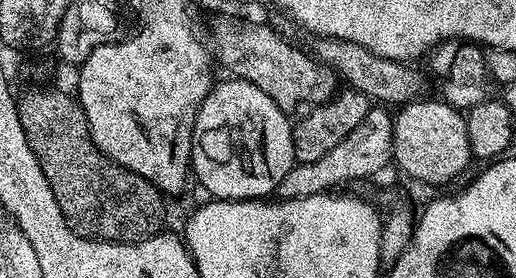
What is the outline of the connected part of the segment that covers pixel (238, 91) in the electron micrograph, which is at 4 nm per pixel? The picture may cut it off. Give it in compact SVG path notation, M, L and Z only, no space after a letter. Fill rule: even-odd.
M224 78L224 80L215 85L212 91L208 93L208 97L202 102L202 106L196 115L194 122L194 130L192 131L192 162L190 165L191 171L200 179L200 184L209 193L209 197L217 200L259 200L268 198L277 191L272 185L272 103L274 98L270 98L270 94L262 94L262 90L258 90L258 86L254 86L250 82L239 78Z

